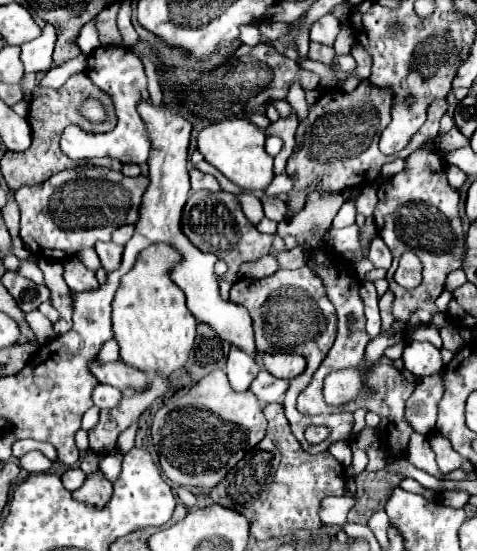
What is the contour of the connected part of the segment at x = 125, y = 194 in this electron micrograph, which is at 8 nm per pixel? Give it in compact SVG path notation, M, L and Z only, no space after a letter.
M95 166L63 170L45 184L19 188L15 202L21 212L21 238L39 258L71 258L97 242L109 242L111 232L123 224L137 224L141 196L147 190L145 176L123 176L121 172Z

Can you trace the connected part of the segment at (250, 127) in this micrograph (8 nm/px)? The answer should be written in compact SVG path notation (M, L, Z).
M231 118L219 124L211 124L203 128L197 138L197 148L203 152L205 160L243 190L265 190L269 186L269 180L275 176L273 158L265 152L263 144L265 134L247 118Z

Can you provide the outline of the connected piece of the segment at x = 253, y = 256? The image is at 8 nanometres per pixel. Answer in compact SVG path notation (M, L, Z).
M219 190L215 192L191 192L185 208L183 208L183 220L181 220L183 232L187 234L187 238L203 252L215 252L215 256L223 262L227 262L231 278L235 282L237 278L237 270L243 262L249 260L257 260L265 254L271 252L273 246L273 238L275 236L267 236L261 234L243 214L239 200L235 198L235 194L223 192Z

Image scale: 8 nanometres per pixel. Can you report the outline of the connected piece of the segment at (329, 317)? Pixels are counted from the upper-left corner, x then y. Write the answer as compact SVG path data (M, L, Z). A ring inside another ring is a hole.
M307 266L297 268L297 270L279 270L261 280L239 278L231 286L229 300L245 306L249 310L249 314L253 318L253 330L255 330L255 340L257 340L259 352L293 352L293 354L301 354L307 360L307 370L301 376L297 376L295 380L291 380L289 390L285 394L285 414L287 414L291 430L293 430L295 438L301 442L301 446L311 454L319 454L319 452L325 452L329 448L329 444L333 444L337 440L349 440L351 428L353 428L353 414L337 412L337 414L325 414L325 416L303 416L295 404L297 396L303 392L303 388L307 388L309 378L313 378L313 374L317 370L317 362L323 362L323 358L327 356L329 348L333 346L333 340L337 334L335 308L325 294L323 282ZM309 424L321 424L321 426L329 428L329 436L317 446L311 446L303 440L303 430Z

